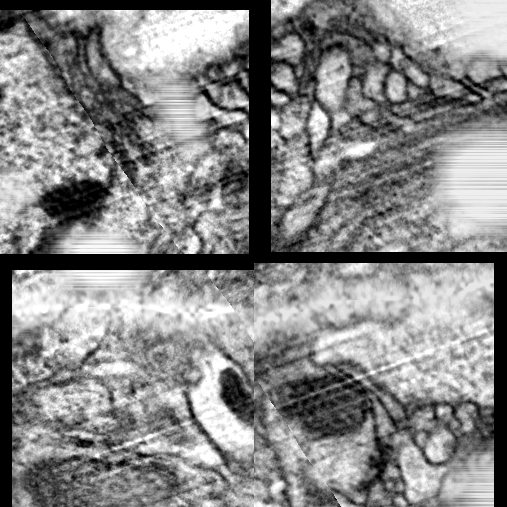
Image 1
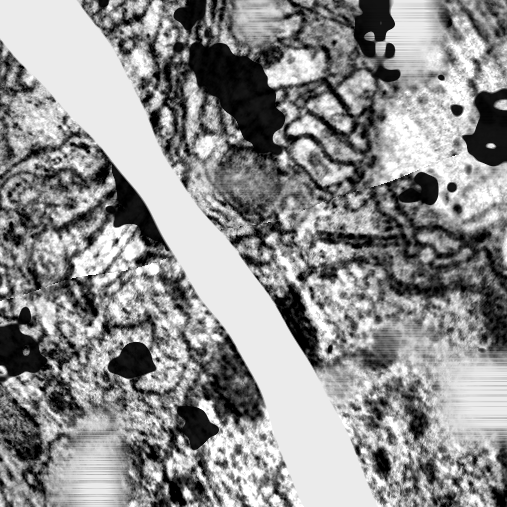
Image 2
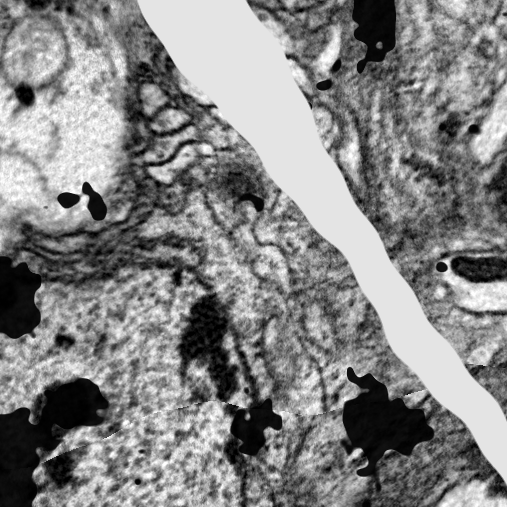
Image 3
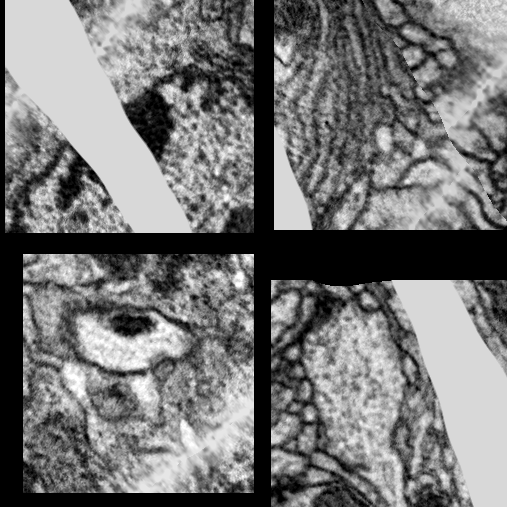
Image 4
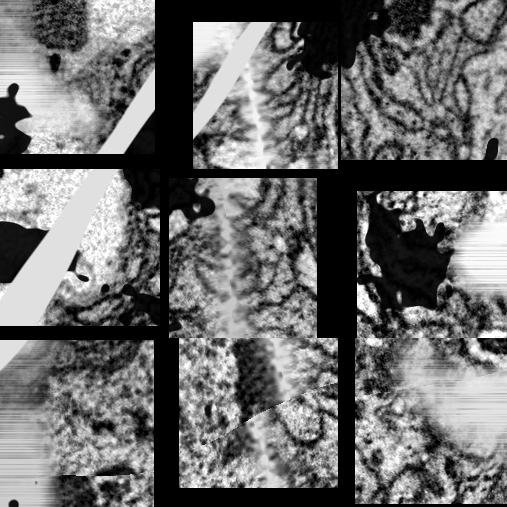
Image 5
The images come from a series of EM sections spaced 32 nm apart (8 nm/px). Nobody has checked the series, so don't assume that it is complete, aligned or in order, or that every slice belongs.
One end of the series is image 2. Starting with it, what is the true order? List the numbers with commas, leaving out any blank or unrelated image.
2, 5, 3, 1, 4

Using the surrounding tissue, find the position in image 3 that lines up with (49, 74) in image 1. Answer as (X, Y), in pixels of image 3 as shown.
(75, 285)

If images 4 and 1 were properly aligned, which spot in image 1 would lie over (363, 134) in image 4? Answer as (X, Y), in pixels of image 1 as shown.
(371, 165)

